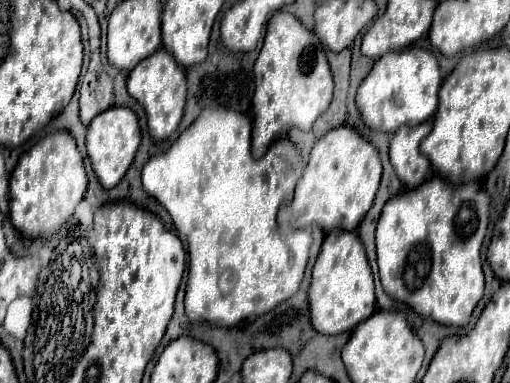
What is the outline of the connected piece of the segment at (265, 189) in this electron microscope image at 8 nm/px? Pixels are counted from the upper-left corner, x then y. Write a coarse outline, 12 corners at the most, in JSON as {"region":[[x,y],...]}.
{"region":[[208,107],[142,167],[188,241],[188,321],[290,299],[312,229],[280,229],[304,163]]}

